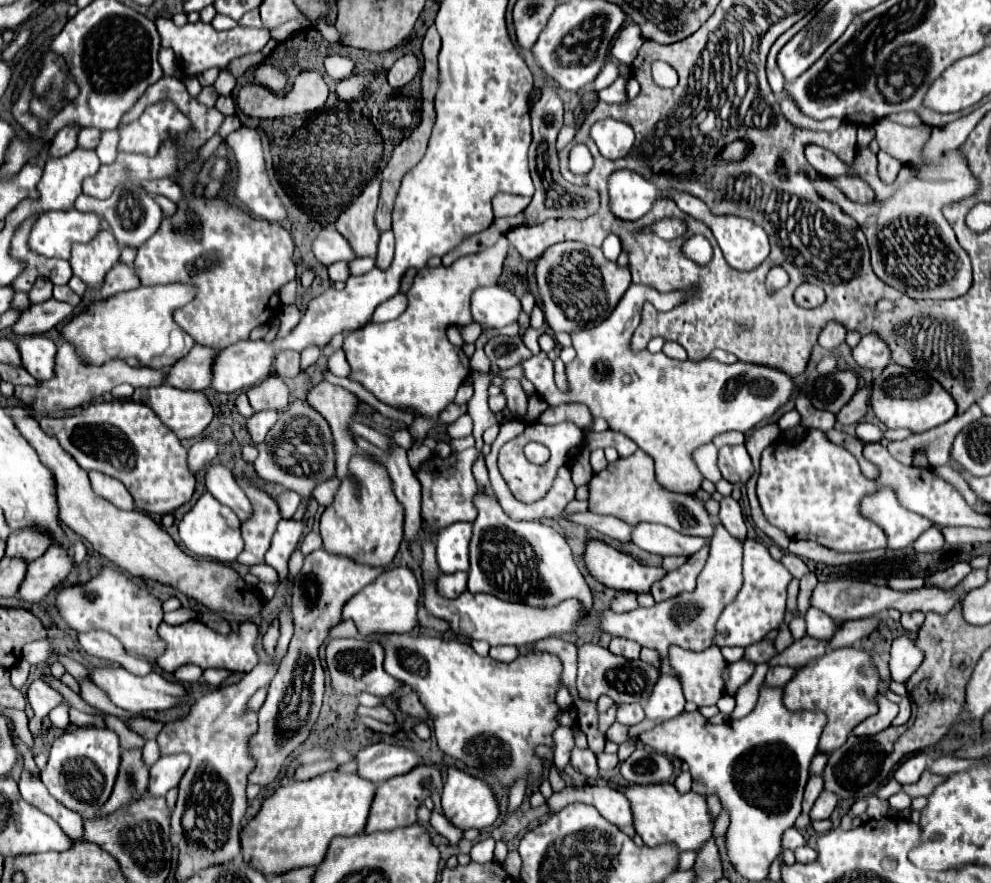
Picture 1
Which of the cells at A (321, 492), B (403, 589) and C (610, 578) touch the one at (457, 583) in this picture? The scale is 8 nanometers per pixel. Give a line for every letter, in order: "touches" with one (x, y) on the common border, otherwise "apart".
A: apart
B: apart
C: apart

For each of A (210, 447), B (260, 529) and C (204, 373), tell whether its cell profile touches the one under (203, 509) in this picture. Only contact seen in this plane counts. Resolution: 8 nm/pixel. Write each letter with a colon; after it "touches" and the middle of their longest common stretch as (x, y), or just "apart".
A: apart
B: touches (243, 541)
C: apart

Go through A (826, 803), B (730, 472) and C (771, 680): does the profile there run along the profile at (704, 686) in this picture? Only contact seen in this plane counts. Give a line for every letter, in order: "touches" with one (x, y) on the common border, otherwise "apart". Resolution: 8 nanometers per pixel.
A: apart
B: apart
C: apart

